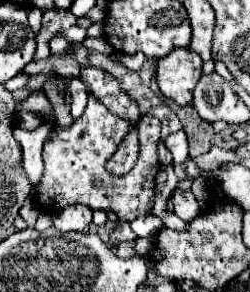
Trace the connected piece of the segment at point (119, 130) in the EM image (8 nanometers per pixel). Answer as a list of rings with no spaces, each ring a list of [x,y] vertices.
[[[88,91],[88,105],[82,117],[78,117],[68,129],[52,129],[42,151],[44,173],[38,181],[38,187],[34,189],[34,201],[40,213],[54,215],[74,203],[88,205],[90,209],[114,211],[122,221],[134,221],[150,213],[154,205],[156,175],[160,171],[160,161],[156,155],[160,141],[160,121],[148,115],[140,117],[136,123],[130,121],[130,128],[134,125],[138,131],[140,153],[134,169],[128,175],[116,177],[110,175],[104,165],[125,137],[125,121],[127,120],[111,113],[100,101],[96,101]]]

